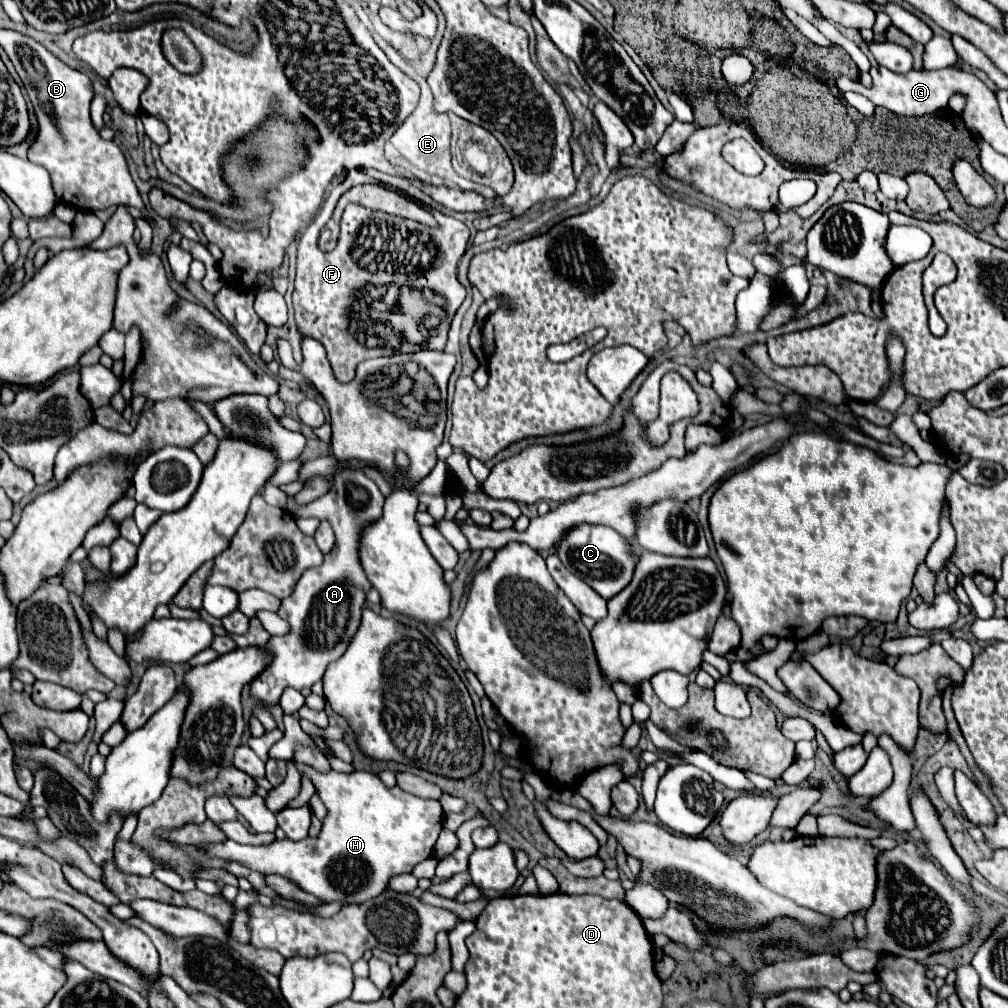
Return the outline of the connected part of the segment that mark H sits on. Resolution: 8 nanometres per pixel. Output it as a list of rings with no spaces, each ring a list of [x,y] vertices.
[[[295,762],[295,766],[311,776],[327,808],[317,838],[299,842],[283,838],[267,846],[247,846],[225,840],[219,844],[199,844],[199,848],[205,850],[209,858],[239,862],[261,874],[279,874],[323,904],[343,902],[345,906],[373,900],[389,888],[389,878],[409,874],[419,862],[431,858],[443,828],[443,808],[437,800],[423,800],[399,786],[387,788],[381,778],[371,772],[339,774],[331,770],[321,774],[307,764]]]

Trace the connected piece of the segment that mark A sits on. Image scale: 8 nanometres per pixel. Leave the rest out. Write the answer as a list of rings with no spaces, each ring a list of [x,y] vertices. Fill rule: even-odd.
[[[361,470],[337,472],[331,490],[306,506],[298,506],[292,497],[288,498],[289,513],[300,518],[327,520],[335,532],[337,542],[335,548],[325,556],[325,562],[317,568],[305,570],[293,594],[281,602],[277,614],[291,624],[291,632],[287,636],[273,636],[267,642],[267,648],[271,648],[275,658],[267,666],[267,670],[251,682],[251,694],[257,702],[267,706],[277,704],[287,686],[293,686],[297,690],[311,688],[317,680],[321,680],[327,664],[345,654],[351,638],[361,624],[365,590],[371,590],[371,584],[359,564],[359,536],[363,526],[381,516],[383,500],[385,496],[377,488],[377,484]]]

